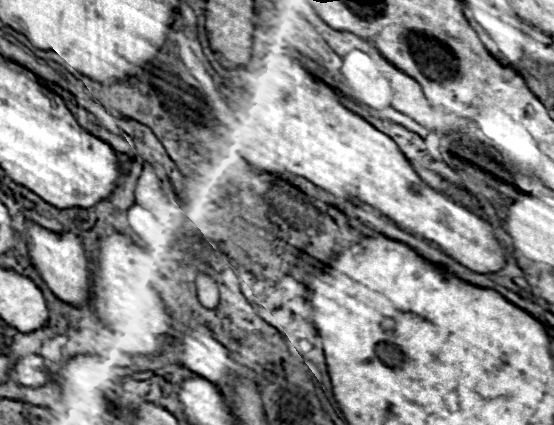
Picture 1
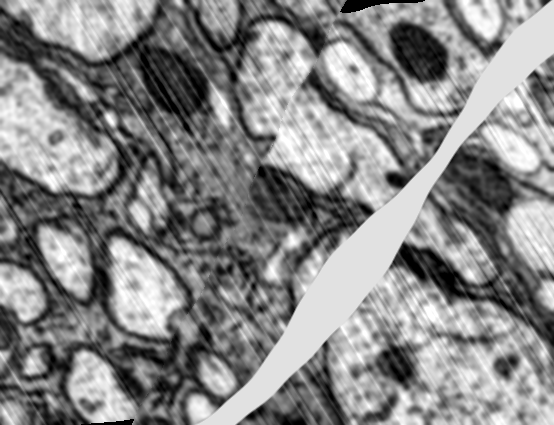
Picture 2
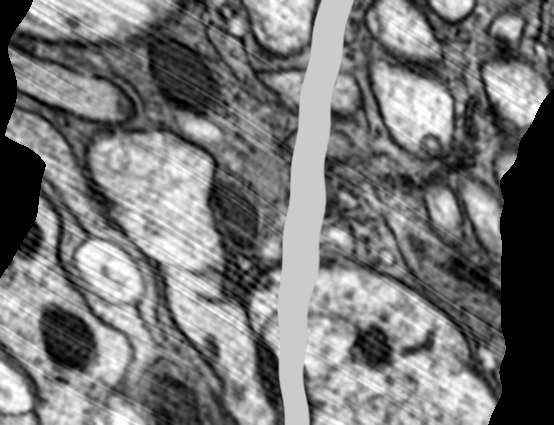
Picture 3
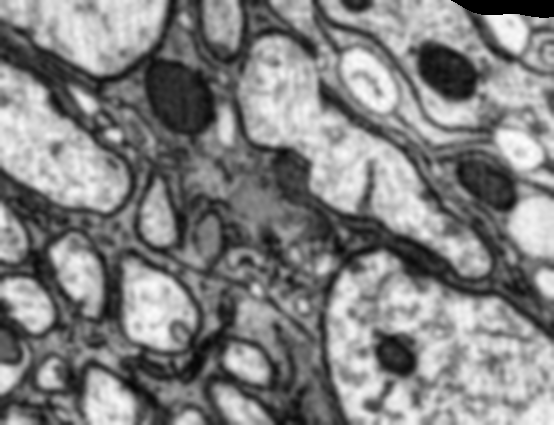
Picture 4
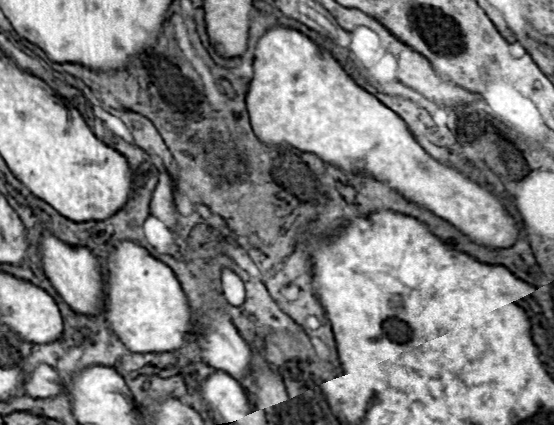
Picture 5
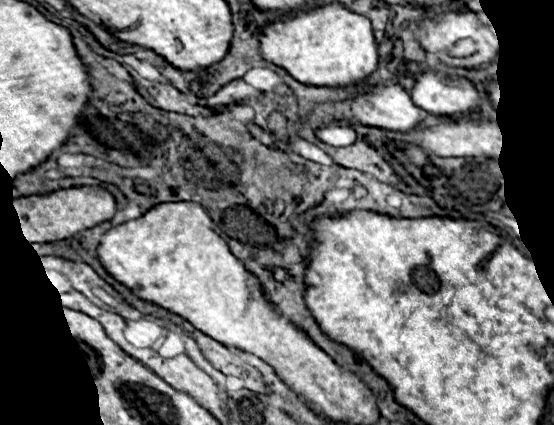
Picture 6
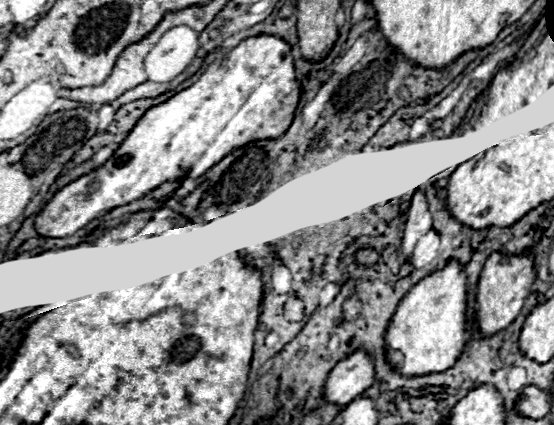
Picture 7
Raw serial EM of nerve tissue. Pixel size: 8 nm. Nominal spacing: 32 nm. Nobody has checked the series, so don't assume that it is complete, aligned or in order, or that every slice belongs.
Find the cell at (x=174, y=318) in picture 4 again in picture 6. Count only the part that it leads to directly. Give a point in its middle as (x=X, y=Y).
(x=327, y=44)

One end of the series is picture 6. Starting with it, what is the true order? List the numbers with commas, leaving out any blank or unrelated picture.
6, 5, 1, 7, 2, 3, 4

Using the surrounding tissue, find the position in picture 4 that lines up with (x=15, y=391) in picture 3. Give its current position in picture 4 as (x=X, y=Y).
(x=505, y=36)

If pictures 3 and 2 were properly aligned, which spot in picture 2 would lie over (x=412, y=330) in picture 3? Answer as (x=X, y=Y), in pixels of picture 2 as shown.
(x=370, y=397)

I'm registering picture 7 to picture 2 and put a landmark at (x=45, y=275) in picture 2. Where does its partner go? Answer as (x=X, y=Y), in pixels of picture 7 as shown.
(x=520, y=312)

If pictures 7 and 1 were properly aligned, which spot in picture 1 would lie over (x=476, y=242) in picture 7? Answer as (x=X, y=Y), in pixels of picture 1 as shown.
(x=90, y=220)

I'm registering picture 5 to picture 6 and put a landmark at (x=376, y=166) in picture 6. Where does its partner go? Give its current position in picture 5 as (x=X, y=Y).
(x=273, y=316)

